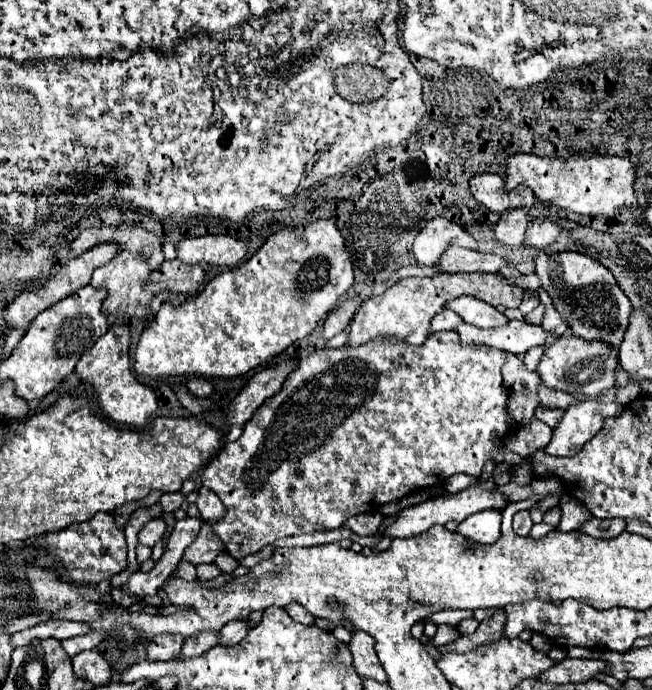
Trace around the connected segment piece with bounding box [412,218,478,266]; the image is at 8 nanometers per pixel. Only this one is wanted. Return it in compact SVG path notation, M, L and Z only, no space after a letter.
M434 218L418 232L412 252L420 266L434 266L452 244L478 250L478 242L462 226L448 218Z

